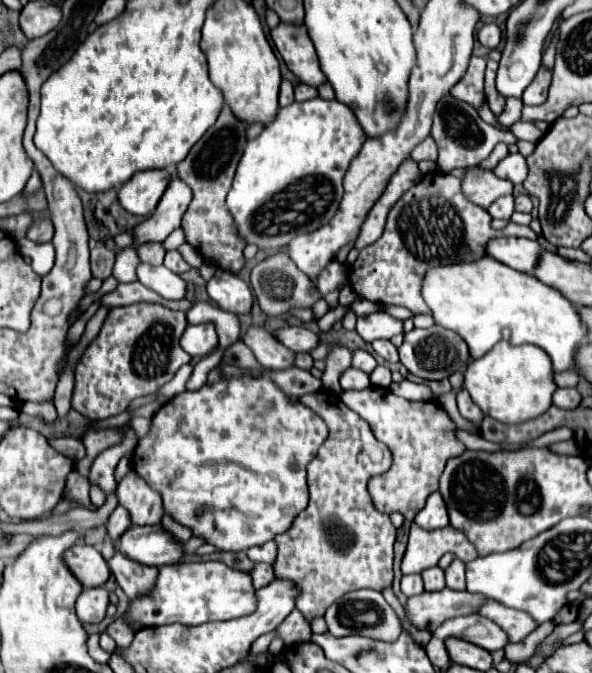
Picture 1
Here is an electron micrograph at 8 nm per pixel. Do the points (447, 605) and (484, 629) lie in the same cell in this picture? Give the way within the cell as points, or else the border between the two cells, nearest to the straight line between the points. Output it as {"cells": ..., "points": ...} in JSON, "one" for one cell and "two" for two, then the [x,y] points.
{"cells":"two","points":[[432,632],[435,631],[441,624],[443,624],[444,621],[455,619],[459,616],[468,616],[471,614],[476,614],[477,612]]}

